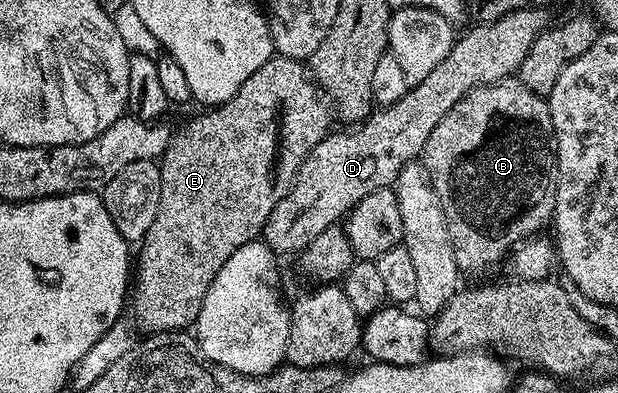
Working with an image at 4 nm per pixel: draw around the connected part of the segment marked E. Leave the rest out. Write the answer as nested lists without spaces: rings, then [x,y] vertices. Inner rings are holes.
[[[273,54],[272,59],[270,61],[266,61],[266,65],[262,65],[262,69],[258,69],[258,73],[253,73],[251,77],[246,77],[246,81],[242,85],[242,89],[238,89],[238,93],[234,93],[234,97],[230,97],[230,101],[226,101],[225,103],[221,103],[219,105],[213,106],[211,109],[205,110],[208,111],[205,115],[196,115],[192,120],[189,121],[188,124],[185,125],[181,131],[177,130],[171,141],[168,143],[167,149],[164,151],[162,158],[159,160],[158,166],[160,168],[160,204],[158,205],[158,217],[154,217],[154,225],[150,225],[150,229],[147,233],[144,234],[142,242],[139,244],[138,250],[140,250],[140,260],[135,260],[134,263],[134,282],[130,287],[130,315],[132,311],[131,318],[135,320],[137,324],[141,323],[142,326],[145,327],[148,333],[157,333],[157,332],[165,332],[165,331],[181,331],[183,332],[185,329],[191,328],[193,324],[195,324],[196,318],[198,317],[198,313],[201,309],[204,308],[204,298],[206,297],[206,293],[212,290],[212,282],[214,281],[214,277],[218,277],[220,275],[220,270],[222,269],[222,265],[226,265],[226,261],[230,261],[230,253],[234,253],[238,249],[242,249],[242,245],[246,245],[247,243],[253,242],[263,232],[264,226],[266,225],[266,221],[270,217],[270,213],[274,213],[274,205],[278,205],[278,201],[282,201],[282,197],[286,197],[286,193],[291,189],[293,183],[296,181],[296,174],[300,172],[300,167],[306,161],[306,157],[310,153],[310,149],[314,149],[314,145],[318,145],[324,140],[324,136],[329,134],[330,126],[328,127],[328,111],[329,108],[326,106],[325,100],[321,98],[318,94],[317,84],[314,82],[309,68],[305,66],[301,60],[298,59],[288,59],[284,55]]]

